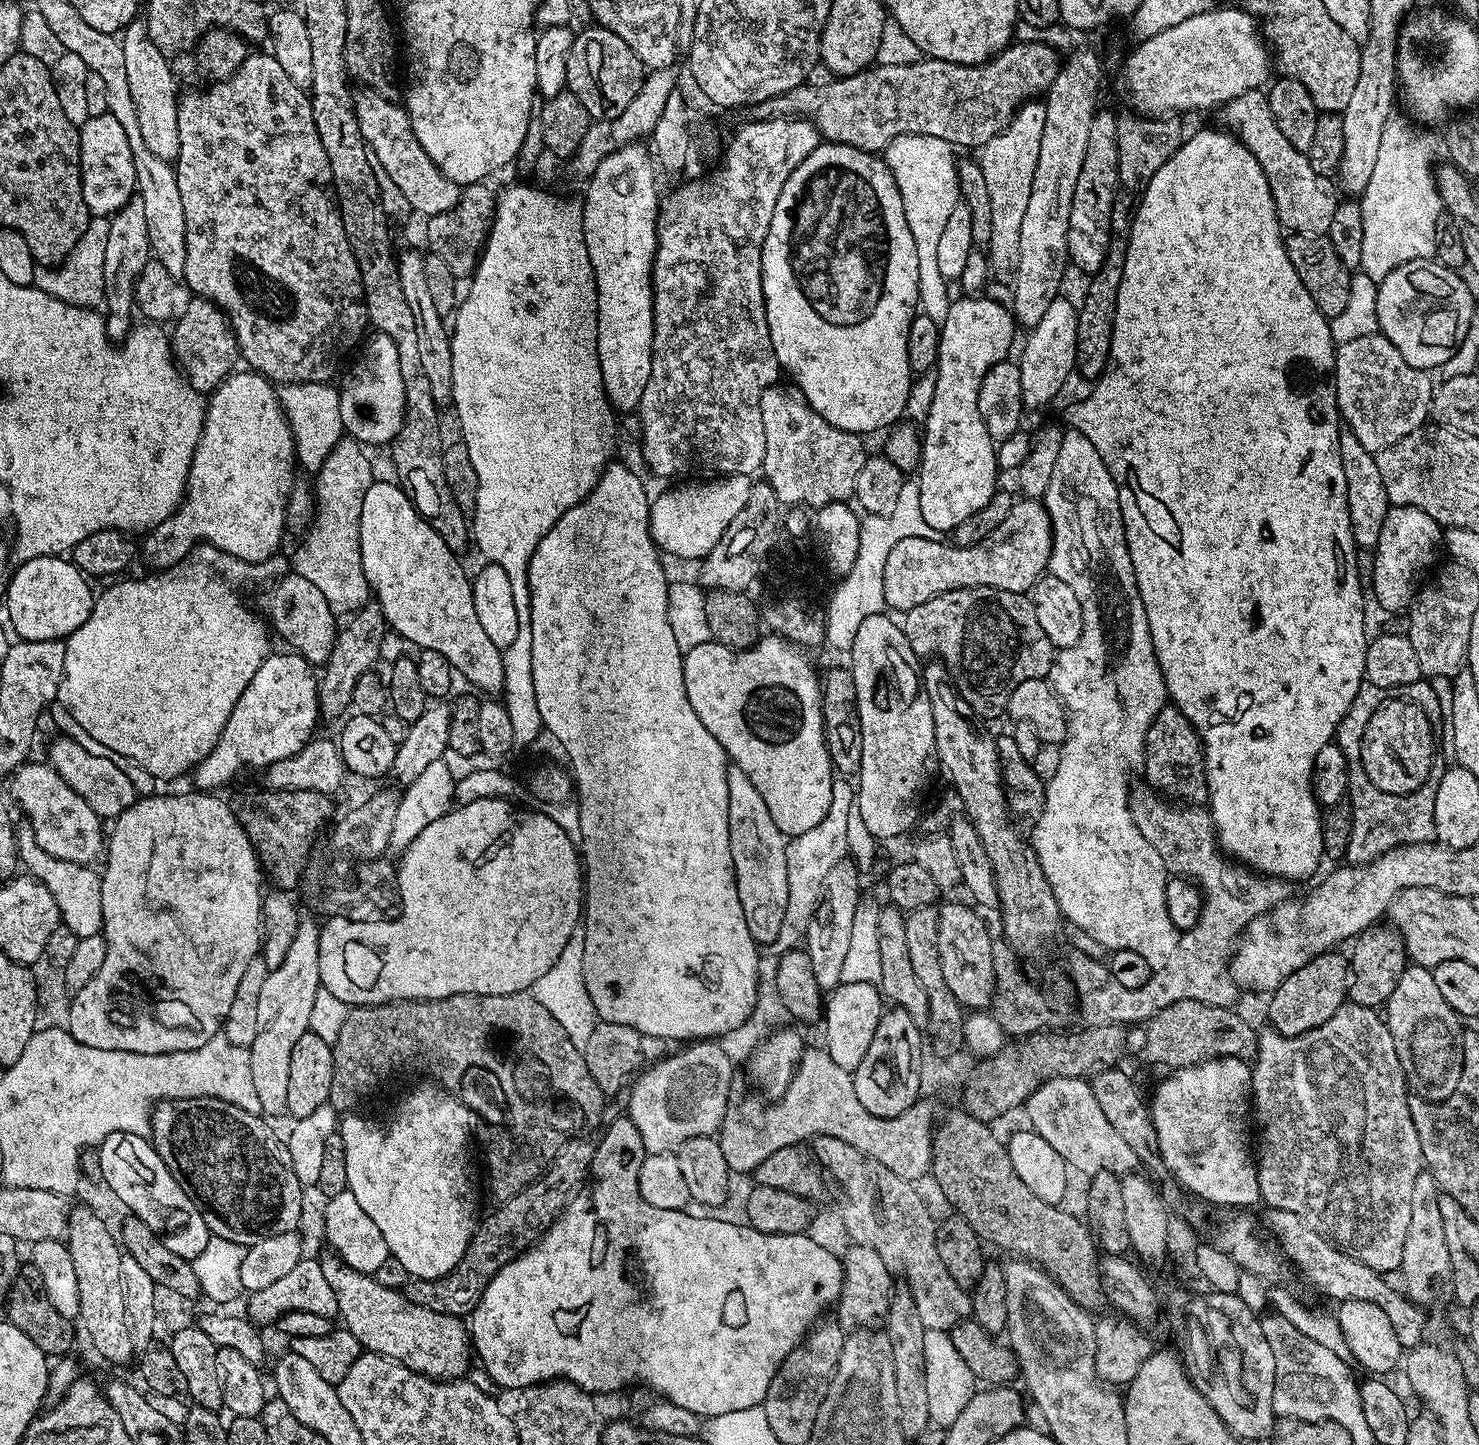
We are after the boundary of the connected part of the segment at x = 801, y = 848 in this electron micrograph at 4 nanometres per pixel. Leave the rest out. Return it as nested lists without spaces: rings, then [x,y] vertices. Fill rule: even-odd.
[[[835,777],[831,786],[830,809],[826,817],[811,830],[791,837],[786,848],[786,878],[788,898],[785,920],[782,921],[778,938],[766,950],[782,956],[803,943],[809,924],[815,919],[816,908],[820,902],[822,883],[831,867],[847,859],[850,842],[850,814],[855,807],[855,787],[847,777]],[[852,784],[852,785],[851,785]]]

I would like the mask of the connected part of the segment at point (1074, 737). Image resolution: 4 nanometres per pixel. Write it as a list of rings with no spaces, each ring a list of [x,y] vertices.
[[[1075,430],[1065,431],[1062,438],[1062,450],[1058,450],[1058,462],[1054,465],[1054,478],[1050,478],[1050,486],[1046,494],[1042,497],[1044,509],[1050,514],[1052,519],[1052,553],[1048,559],[1048,572],[1051,575],[1062,578],[1074,590],[1078,597],[1078,602],[1082,606],[1082,624],[1084,633],[1082,638],[1073,648],[1061,648],[1055,653],[1054,663],[1050,673],[1050,683],[1055,692],[1060,695],[1060,700],[1064,703],[1068,714],[1068,732],[1064,736],[1064,743],[1059,745],[1058,752],[1060,757],[1056,760],[1056,773],[1046,780],[1044,789],[1044,809],[1042,814],[1034,822],[1036,828],[1030,835],[1032,849],[1036,852],[1038,862],[1042,866],[1042,874],[1046,874],[1046,882],[1050,882],[1050,890],[1060,907],[1061,917],[1068,920],[1075,929],[1085,931],[1094,938],[1106,950],[1115,950],[1125,948],[1134,950],[1153,970],[1161,968],[1170,958],[1174,947],[1174,939],[1177,937],[1177,930],[1174,922],[1170,922],[1170,914],[1166,914],[1166,882],[1170,873],[1162,862],[1162,854],[1146,842],[1134,824],[1134,818],[1128,805],[1130,795],[1130,783],[1128,784],[1128,775],[1132,771],[1139,769],[1144,762],[1144,746],[1148,740],[1148,731],[1158,714],[1168,700],[1168,691],[1162,678],[1162,670],[1158,666],[1158,658],[1154,654],[1154,646],[1150,638],[1150,626],[1146,622],[1146,610],[1142,606],[1142,598],[1138,594],[1138,582],[1134,578],[1134,566],[1130,562],[1130,554],[1127,552],[1128,543],[1124,533],[1124,519],[1120,513],[1120,503],[1118,502],[1118,490],[1116,483],[1111,480],[1110,470],[1101,464],[1098,458],[1098,450],[1094,450],[1093,444],[1084,439],[1082,433]]]

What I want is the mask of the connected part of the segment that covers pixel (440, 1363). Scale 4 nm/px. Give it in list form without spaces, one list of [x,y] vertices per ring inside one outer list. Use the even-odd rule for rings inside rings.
[[[331,1250],[325,1253],[319,1257],[322,1274],[326,1274],[326,1282],[338,1298],[343,1327],[358,1338],[361,1349],[390,1358],[431,1380],[458,1380],[469,1375],[468,1363],[473,1363],[474,1349],[469,1325],[461,1317],[434,1314],[434,1310],[414,1306],[403,1291],[378,1286],[375,1275],[348,1268]]]

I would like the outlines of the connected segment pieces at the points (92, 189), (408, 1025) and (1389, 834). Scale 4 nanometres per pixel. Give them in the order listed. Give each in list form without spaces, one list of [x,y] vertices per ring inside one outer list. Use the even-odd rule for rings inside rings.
[[[109,112],[101,116],[89,116],[80,129],[80,177],[82,178],[82,198],[92,216],[111,217],[136,192],[134,158],[130,154],[130,142],[122,125]]]
[[[531,991],[515,992],[514,994],[494,994],[493,996],[475,996],[474,994],[458,994],[450,998],[438,998],[437,1000],[397,1000],[394,1004],[361,1004],[349,1011],[346,1023],[338,1034],[338,1042],[332,1045],[332,1081],[330,1082],[330,1094],[328,1103],[336,1109],[337,1113],[348,1114],[356,1107],[356,1099],[364,1096],[364,1092],[372,1092],[388,1072],[396,1072],[396,1068],[424,1068],[424,1072],[435,1072],[439,1087],[449,1093],[451,1088],[460,1088],[464,1092],[464,1084],[476,1084],[478,1076],[483,1076],[485,1081],[492,1081],[504,1096],[508,1096],[508,1116],[512,1116],[512,1124],[556,1124],[556,1132],[544,1132],[544,1152],[552,1152],[556,1144],[564,1144],[566,1141],[579,1137],[583,1128],[592,1128],[600,1120],[600,1112],[606,1100],[606,1094],[594,1082],[594,1074],[584,1061],[581,1049],[574,1046],[574,1042],[568,1040],[566,1030],[538,1002],[533,998]]]
[[[1369,682],[1361,684],[1358,694],[1354,694],[1354,702],[1350,702],[1350,710],[1346,710],[1342,722],[1338,722],[1336,727],[1334,743],[1342,750],[1342,754],[1346,754],[1348,763],[1346,798],[1352,803],[1354,814],[1354,826],[1350,826],[1350,844],[1346,857],[1349,865],[1369,864],[1371,860],[1377,860],[1382,854],[1401,848],[1404,844],[1427,844],[1436,834],[1434,798],[1438,794],[1439,779],[1429,778],[1416,792],[1406,796],[1395,796],[1378,790],[1363,769],[1363,762],[1360,759],[1363,730],[1366,729],[1370,716],[1378,710],[1385,699],[1385,689]]]

